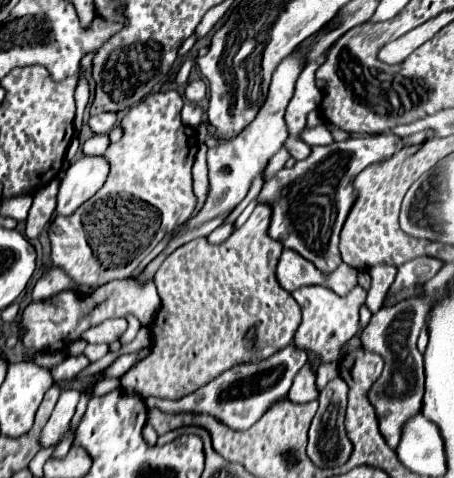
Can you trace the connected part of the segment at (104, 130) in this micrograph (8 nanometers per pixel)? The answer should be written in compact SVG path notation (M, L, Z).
M104 112L104 114L92 116L88 120L88 126L94 134L108 134L114 124L116 124L116 114L114 112Z

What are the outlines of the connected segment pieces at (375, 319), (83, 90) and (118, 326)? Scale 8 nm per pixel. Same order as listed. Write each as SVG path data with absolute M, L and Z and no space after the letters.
M406 300L394 308L382 308L370 318L370 324L364 328L360 340L362 348L376 352L384 358L386 366L380 380L370 388L370 402L376 408L380 432L388 440L390 448L396 448L402 436L402 424L412 418L422 406L424 394L424 368L422 354L416 350L416 340L422 330L426 308L418 300Z
M80 78L80 84L76 88L76 120L74 120L74 126L76 130L80 130L82 126L82 114L88 106L88 82L84 78Z
M114 318L114 320L106 320L94 328L88 328L86 332L82 332L82 340L86 340L88 344L112 344L114 340L118 340L126 330L126 320L124 318Z

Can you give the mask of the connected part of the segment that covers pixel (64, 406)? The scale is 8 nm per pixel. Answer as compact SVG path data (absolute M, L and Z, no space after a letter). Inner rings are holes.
M62 390L60 400L50 416L50 420L46 422L46 428L40 434L40 446L42 448L50 448L54 444L58 444L68 432L70 432L70 420L74 416L76 404L78 404L80 392L76 390Z

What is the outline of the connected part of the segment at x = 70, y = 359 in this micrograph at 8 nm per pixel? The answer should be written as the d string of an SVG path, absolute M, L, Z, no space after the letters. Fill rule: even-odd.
M66 356L58 366L54 366L50 372L52 372L52 378L56 382L60 380L70 380L74 376L78 376L86 366L90 364L90 360L86 356Z

